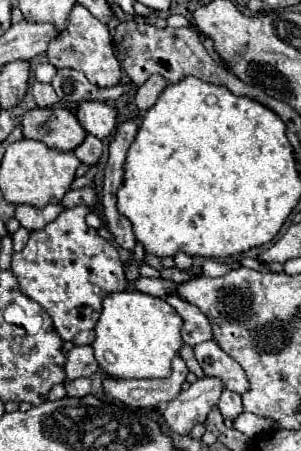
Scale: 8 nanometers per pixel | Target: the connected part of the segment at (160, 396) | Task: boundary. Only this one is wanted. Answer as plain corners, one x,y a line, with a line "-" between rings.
180,356
172,362
172,376
162,380
116,380
102,374
104,392
132,408
156,408
180,394
188,368

